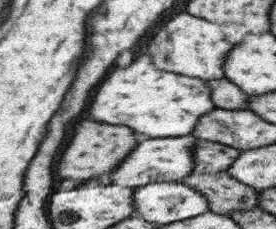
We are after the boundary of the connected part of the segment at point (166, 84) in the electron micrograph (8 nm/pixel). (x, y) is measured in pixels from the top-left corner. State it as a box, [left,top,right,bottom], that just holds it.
[89,54,215,138]

